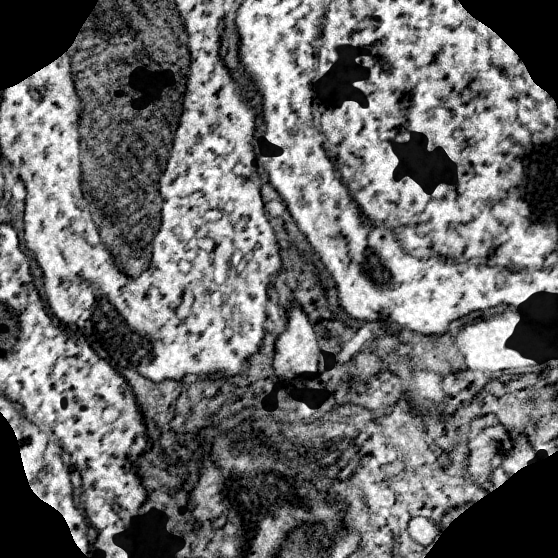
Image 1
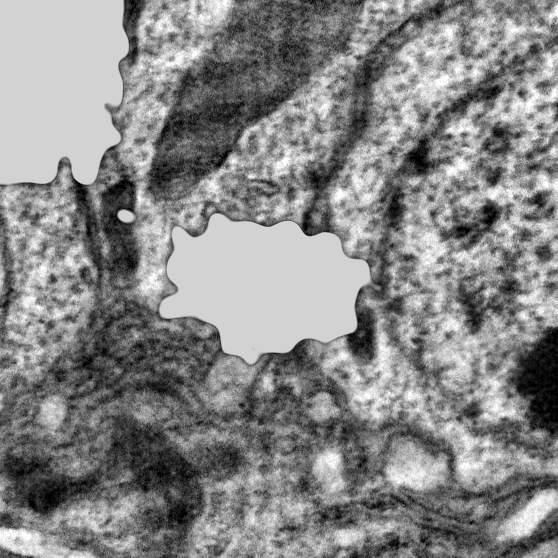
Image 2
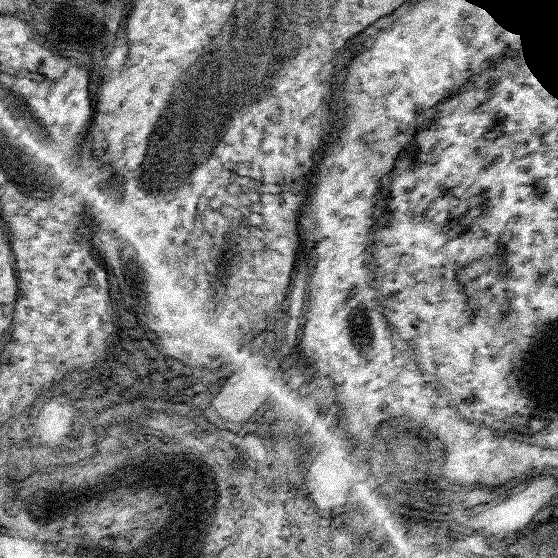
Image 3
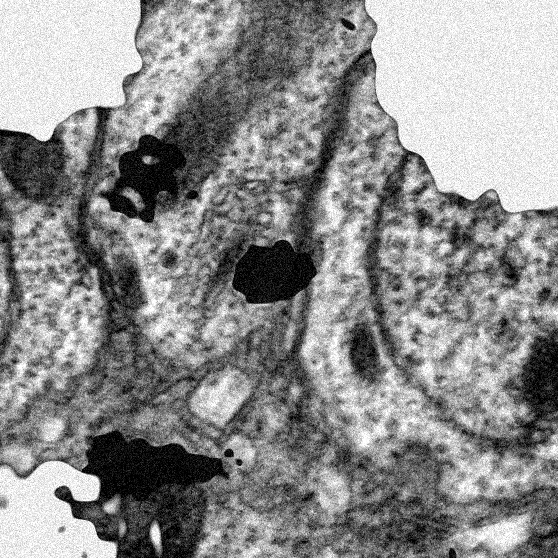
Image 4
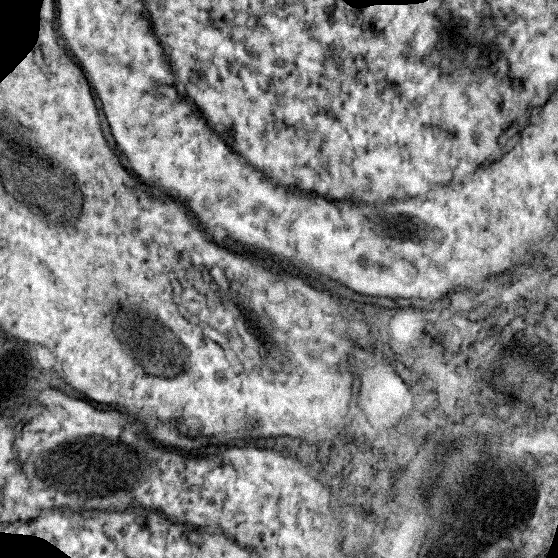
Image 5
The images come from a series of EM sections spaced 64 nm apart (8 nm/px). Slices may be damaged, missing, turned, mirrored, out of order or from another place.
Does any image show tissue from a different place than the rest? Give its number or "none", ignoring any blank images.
none

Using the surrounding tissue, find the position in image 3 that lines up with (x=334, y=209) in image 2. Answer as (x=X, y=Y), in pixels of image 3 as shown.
(x=326, y=217)

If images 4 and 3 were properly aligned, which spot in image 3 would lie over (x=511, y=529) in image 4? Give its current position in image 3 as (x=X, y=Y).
(x=508, y=515)

